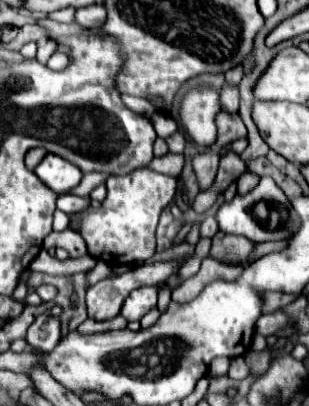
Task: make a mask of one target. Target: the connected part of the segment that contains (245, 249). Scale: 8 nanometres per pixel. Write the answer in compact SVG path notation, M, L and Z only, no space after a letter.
M216 233L212 237L212 249L210 257L224 261L224 263L240 263L248 257L256 243L250 239L244 239L240 235L226 235L226 233Z

